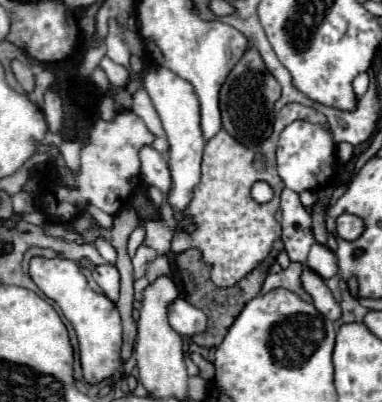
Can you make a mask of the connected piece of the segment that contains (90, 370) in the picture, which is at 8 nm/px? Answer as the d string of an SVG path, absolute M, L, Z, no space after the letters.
M32 257L30 259L30 279L38 285L38 289L58 303L64 317L76 331L78 349L80 349L80 363L82 373L88 383L100 383L116 373L120 367L120 349L122 349L122 325L116 305L102 293L96 293L86 277L82 275L80 267L70 259L44 259Z

